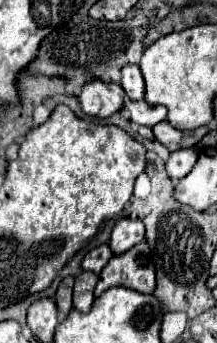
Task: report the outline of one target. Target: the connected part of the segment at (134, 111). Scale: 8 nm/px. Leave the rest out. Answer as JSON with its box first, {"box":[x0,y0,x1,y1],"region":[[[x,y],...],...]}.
{"box":[125,100,167,128],"region":[[[127,100],[125,110],[127,110],[133,124],[139,124],[139,126],[143,124],[143,126],[149,126],[149,128],[167,118],[165,106],[151,106],[145,100],[137,100],[137,102]]]}

